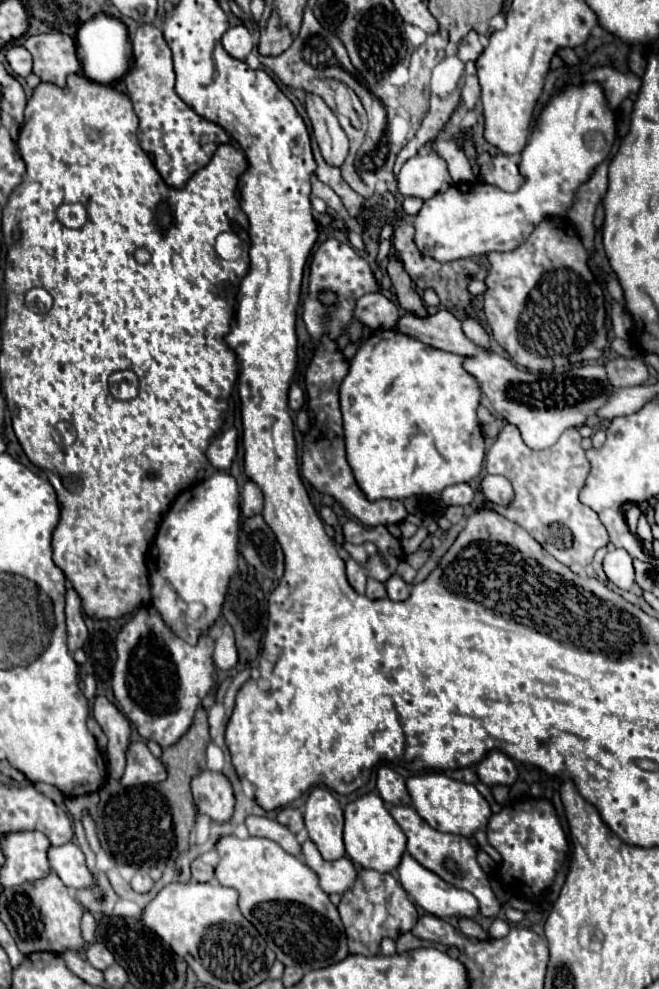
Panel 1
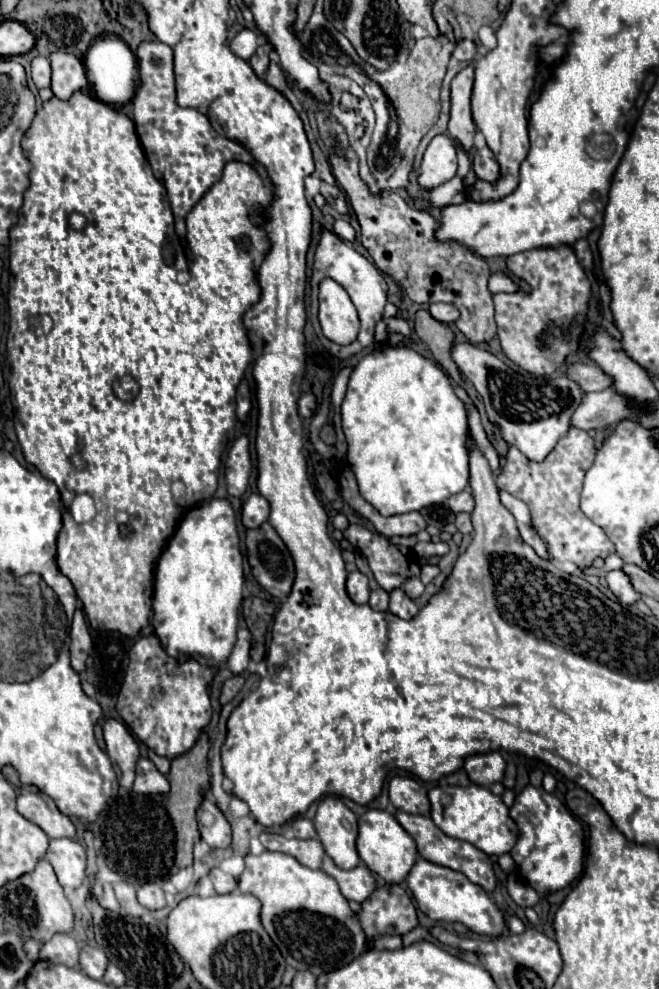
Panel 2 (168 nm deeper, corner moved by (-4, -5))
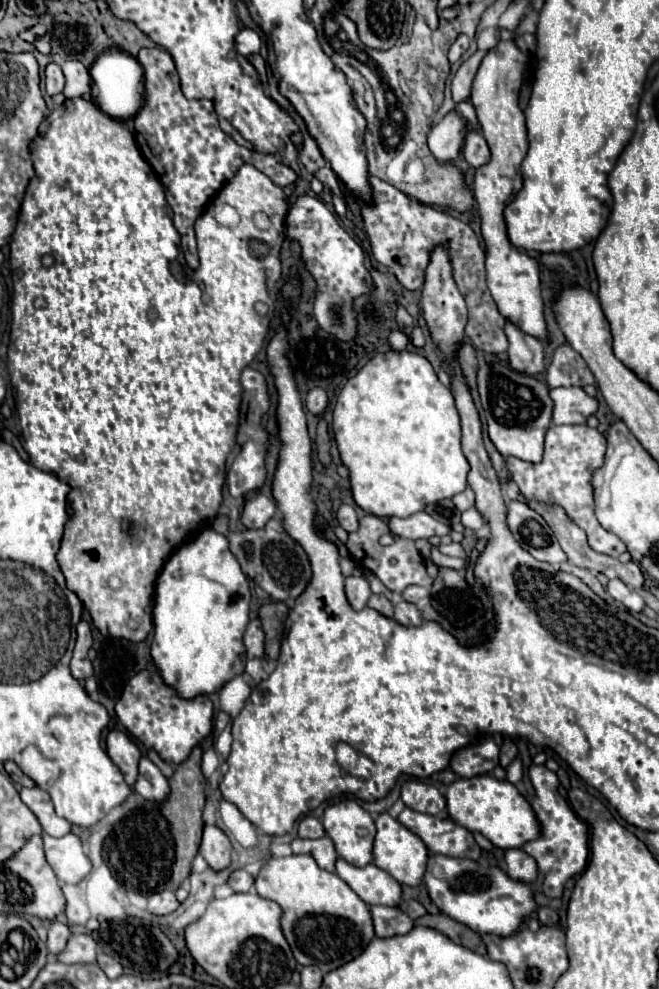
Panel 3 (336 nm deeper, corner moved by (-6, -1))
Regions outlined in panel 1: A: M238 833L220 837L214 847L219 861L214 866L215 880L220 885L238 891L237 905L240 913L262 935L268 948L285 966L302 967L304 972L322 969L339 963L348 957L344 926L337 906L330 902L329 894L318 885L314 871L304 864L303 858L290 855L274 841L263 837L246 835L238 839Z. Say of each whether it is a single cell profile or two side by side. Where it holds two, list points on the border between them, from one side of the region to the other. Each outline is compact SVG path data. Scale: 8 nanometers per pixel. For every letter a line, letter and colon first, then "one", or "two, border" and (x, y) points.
A: one

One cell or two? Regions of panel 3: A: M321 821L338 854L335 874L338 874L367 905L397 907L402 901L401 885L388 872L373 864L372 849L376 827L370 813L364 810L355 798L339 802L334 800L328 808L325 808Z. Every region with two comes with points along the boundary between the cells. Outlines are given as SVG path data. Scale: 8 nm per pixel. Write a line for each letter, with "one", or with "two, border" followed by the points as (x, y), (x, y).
A: two, border (338, 857), (342, 857), (349, 863), (359, 866), (363, 866), (370, 861), (372, 862)

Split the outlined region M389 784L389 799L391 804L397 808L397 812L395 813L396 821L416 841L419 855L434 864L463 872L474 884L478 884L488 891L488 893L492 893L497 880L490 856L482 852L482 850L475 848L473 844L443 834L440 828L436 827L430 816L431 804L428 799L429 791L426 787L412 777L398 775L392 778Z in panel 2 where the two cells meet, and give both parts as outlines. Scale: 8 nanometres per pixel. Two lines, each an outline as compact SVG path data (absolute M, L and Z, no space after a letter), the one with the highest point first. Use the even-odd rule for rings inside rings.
M396 775L389 782L389 799L397 810L408 814L428 816L431 814L429 791L412 777Z
M397 810L395 818L396 821L400 823L400 826L402 826L402 828L412 836L412 839L416 841L417 850L421 857L434 864L463 872L470 881L474 882L474 884L478 884L484 888L484 890L488 891L488 893L492 893L497 884L497 880L494 869L492 868L493 863L488 854L475 848L473 844L443 834L440 828L436 827L430 815L408 814L408 812L404 812L403 810Z

